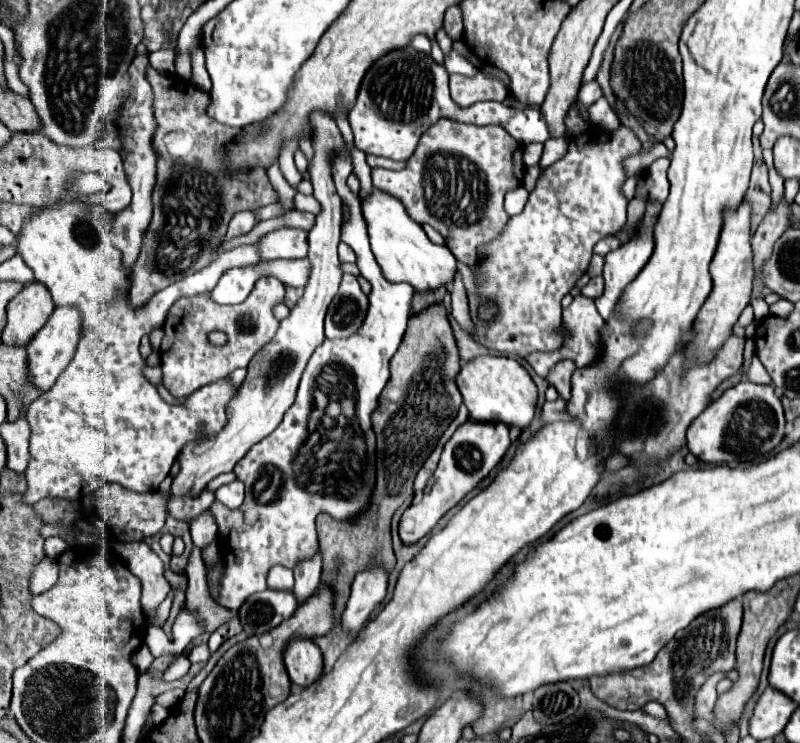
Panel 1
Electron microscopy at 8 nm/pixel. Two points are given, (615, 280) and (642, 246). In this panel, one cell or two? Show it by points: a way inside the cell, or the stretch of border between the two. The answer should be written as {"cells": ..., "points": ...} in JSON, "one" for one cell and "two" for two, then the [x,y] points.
{"cells":"one","points":[[635,263]]}

